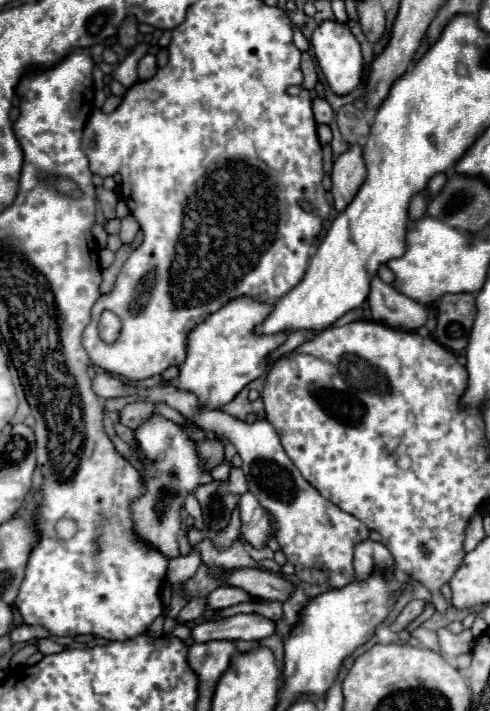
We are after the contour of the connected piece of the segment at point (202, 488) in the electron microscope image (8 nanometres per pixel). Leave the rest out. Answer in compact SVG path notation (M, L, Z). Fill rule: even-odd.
M240 468L230 470L230 480L228 482L210 482L210 484L200 484L194 492L202 506L204 514L204 524L206 528L220 532L228 526L230 514L238 502L238 498L248 492L248 482L246 476Z

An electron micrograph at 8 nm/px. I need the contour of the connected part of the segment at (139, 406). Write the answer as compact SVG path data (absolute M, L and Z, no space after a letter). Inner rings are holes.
M132 402L132 404L126 404L126 408L122 410L122 416L120 416L120 422L132 430L136 430L142 422L146 422L152 414L156 412L154 404L152 402Z

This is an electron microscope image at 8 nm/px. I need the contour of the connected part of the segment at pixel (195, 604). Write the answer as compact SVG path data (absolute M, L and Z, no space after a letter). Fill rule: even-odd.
M192 598L186 608L182 608L178 622L190 622L190 620L198 620L202 614L206 612L206 602L204 598Z

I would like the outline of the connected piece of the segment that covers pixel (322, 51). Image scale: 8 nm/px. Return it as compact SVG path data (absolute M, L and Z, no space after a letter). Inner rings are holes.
M328 20L322 22L314 34L312 34L312 46L314 46L314 54L318 60L318 66L322 70L322 74L326 76L326 82L330 86L330 90L336 96L346 96L350 94L362 80L362 68L364 68L364 60L362 60L362 52L360 52L360 44L358 40L352 36L350 28L346 24L340 24L336 20Z

